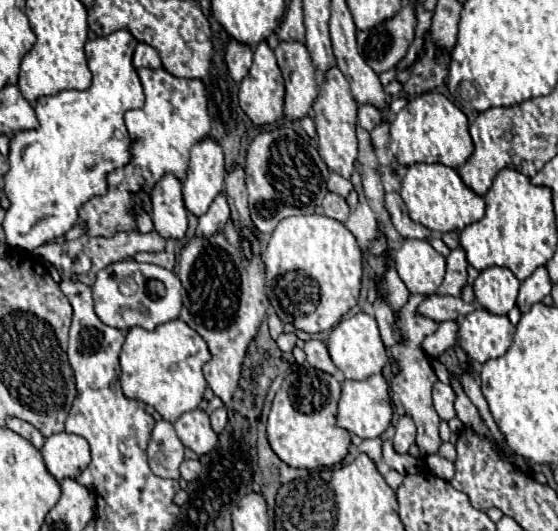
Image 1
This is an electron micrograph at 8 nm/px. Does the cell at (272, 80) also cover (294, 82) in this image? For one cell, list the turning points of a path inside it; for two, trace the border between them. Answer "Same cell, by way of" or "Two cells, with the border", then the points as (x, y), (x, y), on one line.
Two cells, with the border (274, 50), (277, 59), (277, 64), (279, 65), (279, 68), (281, 69), (284, 78), (285, 95), (283, 106), (283, 118)

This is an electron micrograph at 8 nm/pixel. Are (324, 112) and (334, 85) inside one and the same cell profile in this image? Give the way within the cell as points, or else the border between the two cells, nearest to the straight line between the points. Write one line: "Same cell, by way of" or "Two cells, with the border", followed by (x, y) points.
Same cell, by way of (331, 100)

